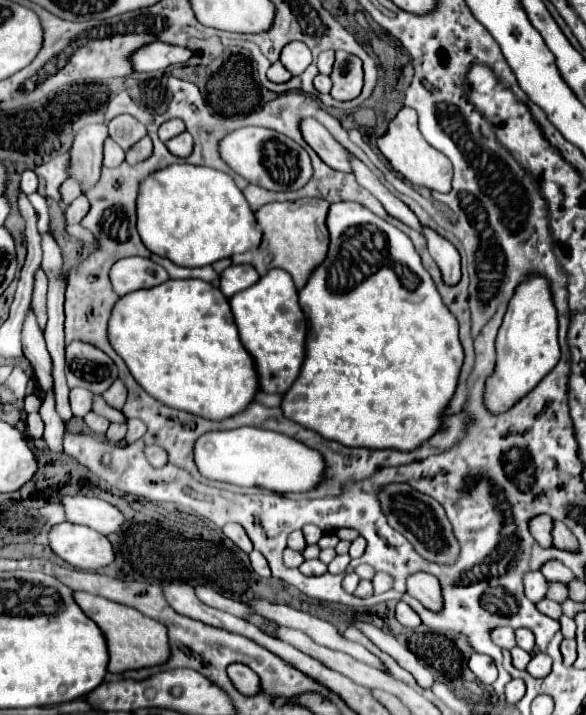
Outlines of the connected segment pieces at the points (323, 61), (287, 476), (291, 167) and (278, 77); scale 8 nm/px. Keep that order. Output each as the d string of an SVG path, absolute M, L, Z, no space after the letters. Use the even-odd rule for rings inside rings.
M325 50L317 58L317 68L321 74L327 74L327 76L333 70L333 74L331 74L331 80L333 80L331 96L335 100L349 102L361 94L363 68L361 68L361 60L357 56L347 54L343 50L339 50L339 52ZM333 62L335 62L335 66L333 66Z
M235 428L207 432L195 442L195 464L199 472L209 480L231 482L237 486L257 486L271 492L307 492L321 484L325 478L325 460L319 450L305 446L303 442L263 430L263 428Z
M253 126L239 128L221 140L219 152L221 152L221 158L237 174L241 174L251 184L257 184L267 190L277 190L277 192L299 190L313 176L313 166L311 166L309 154L297 142L293 142L291 138L287 138L275 130L253 128Z
M275 62L275 64L267 70L267 78L269 78L271 82L281 84L281 82L287 82L287 80L291 78L291 74L287 72L287 68L283 68L281 62Z

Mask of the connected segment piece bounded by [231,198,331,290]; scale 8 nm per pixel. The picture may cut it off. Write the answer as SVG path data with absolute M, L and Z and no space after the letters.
M301 198L297 202L273 202L265 204L255 212L257 222L263 230L263 242L253 248L247 254L233 256L233 264L247 262L251 264L261 276L265 276L273 268L283 268L287 270L293 280L297 290L301 290L313 270L325 260L327 248L329 248L329 232L327 232L327 212L329 212L329 202L321 198Z

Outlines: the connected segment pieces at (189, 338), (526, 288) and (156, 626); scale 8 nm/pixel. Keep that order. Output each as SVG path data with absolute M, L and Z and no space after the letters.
M167 280L155 288L123 296L115 304L109 320L109 340L135 380L169 408L185 410L209 420L223 420L243 412L259 392L257 368L251 354L241 344L231 306L227 320L227 298L219 288L205 280Z
M539 274L527 276L517 286L497 336L497 366L493 376L487 378L485 390L485 406L493 414L509 410L517 400L531 392L531 388L535 388L541 378L551 372L551 368L555 368L559 362L557 326L559 322L549 290L549 280Z
M75 592L75 600L83 608L83 612L91 620L95 620L95 624L103 630L103 634L107 638L109 672L121 674L125 670L159 666L159 664L165 664L169 660L171 650L169 650L167 628L163 624L159 624L157 620L151 620L149 616L141 614L139 610L135 610L131 606L111 602L111 600L105 600L105 598L99 598L95 594L87 594L87 592Z

